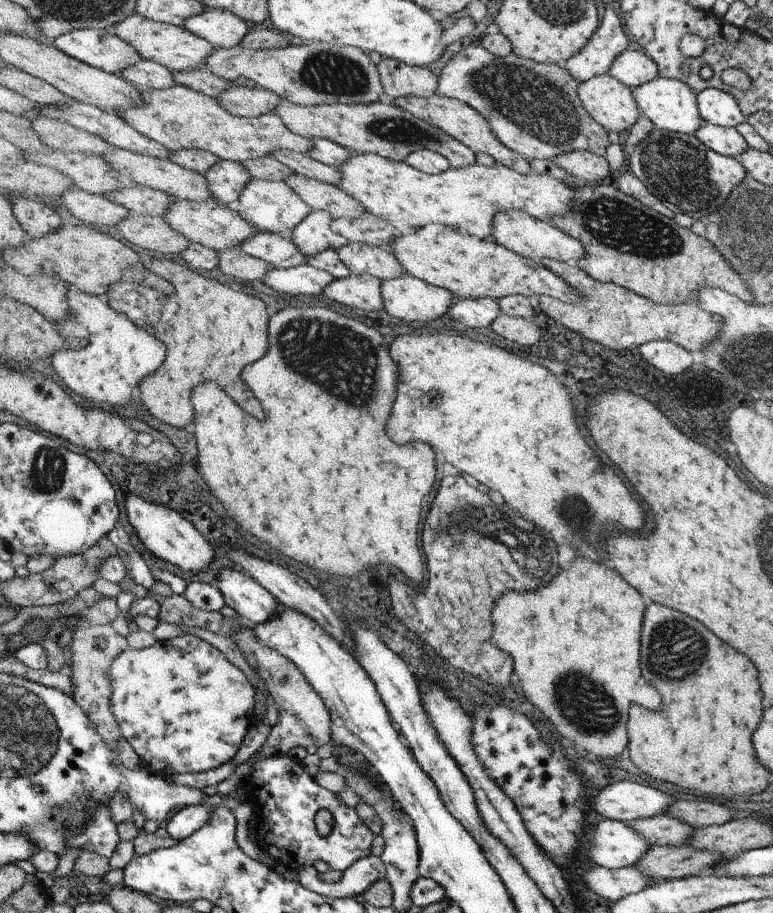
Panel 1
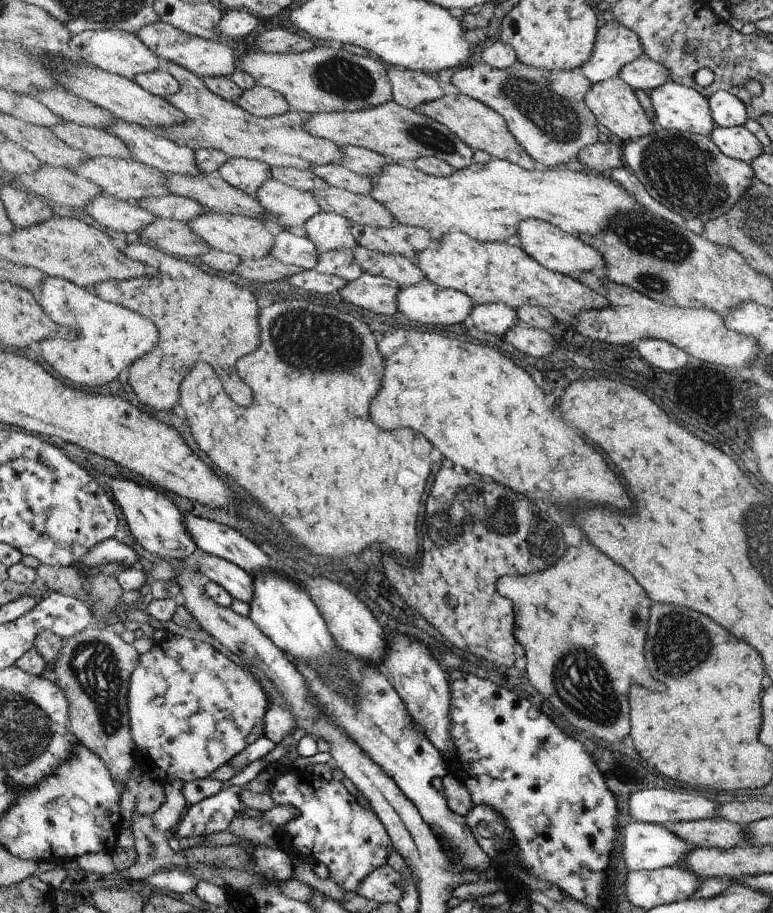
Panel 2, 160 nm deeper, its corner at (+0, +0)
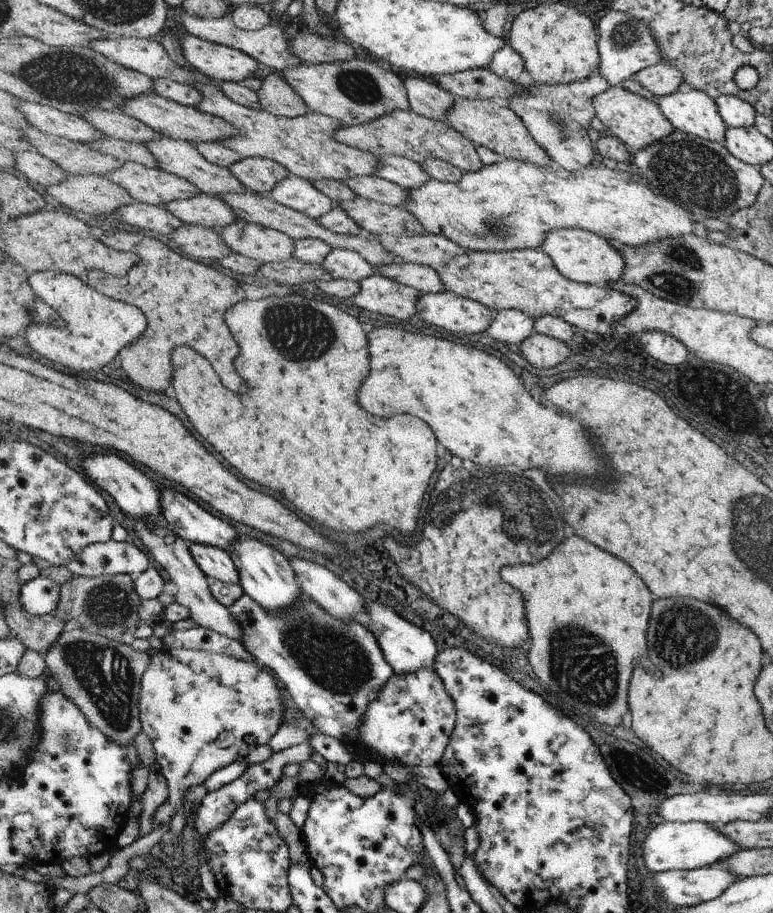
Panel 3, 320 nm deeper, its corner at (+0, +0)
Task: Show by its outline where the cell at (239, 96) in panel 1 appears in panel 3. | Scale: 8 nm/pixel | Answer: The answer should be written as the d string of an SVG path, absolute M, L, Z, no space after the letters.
M264 71L262 86L257 92L262 110L277 117L301 117L310 112L309 106L278 71Z

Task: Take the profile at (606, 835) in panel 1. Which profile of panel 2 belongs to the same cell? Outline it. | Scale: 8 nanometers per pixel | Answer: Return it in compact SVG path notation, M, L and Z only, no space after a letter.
M636 821L622 829L624 829L624 860L630 871L653 871L678 865L689 856L693 848L696 848L665 825Z

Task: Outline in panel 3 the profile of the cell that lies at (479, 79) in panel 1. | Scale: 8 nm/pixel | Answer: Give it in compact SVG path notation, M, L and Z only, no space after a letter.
M602 73L591 74L587 79L568 85L540 85L534 82L524 95L517 95L506 103L520 115L532 136L540 142L540 146L544 146L555 167L580 171L590 166L592 160L597 157L594 142L586 133L586 130L591 128L590 121L595 116L592 99L597 94L606 92L611 86Z

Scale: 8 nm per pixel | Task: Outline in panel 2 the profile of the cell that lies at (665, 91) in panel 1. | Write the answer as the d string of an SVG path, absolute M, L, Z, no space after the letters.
M670 80L648 94L655 110L654 120L661 127L700 136L710 136L715 130L715 119L708 98L692 87Z

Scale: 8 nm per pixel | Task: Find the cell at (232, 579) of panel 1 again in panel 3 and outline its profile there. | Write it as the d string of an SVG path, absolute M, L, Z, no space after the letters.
M191 543L189 549L202 572L212 581L218 579L225 583L239 582L239 571L228 550L204 543Z

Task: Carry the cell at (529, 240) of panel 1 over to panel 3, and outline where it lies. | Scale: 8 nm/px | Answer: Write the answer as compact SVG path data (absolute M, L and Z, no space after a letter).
M558 229L548 234L543 246L540 247L549 254L557 266L557 270L569 279L579 283L588 283L599 287L608 287L611 283L620 281L626 262L616 248L616 244L604 240L602 236L582 229Z

